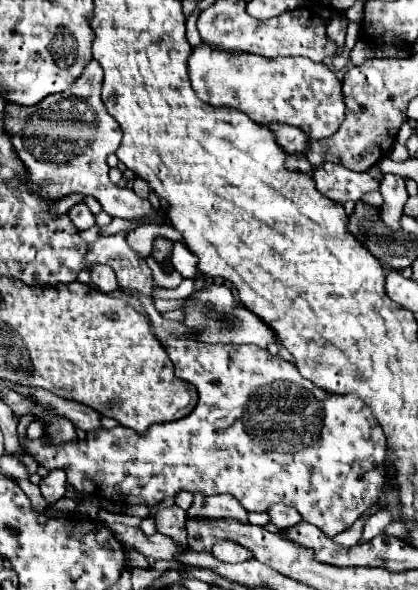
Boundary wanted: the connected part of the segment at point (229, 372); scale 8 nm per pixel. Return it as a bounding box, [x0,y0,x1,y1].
[23,292,387,538]

